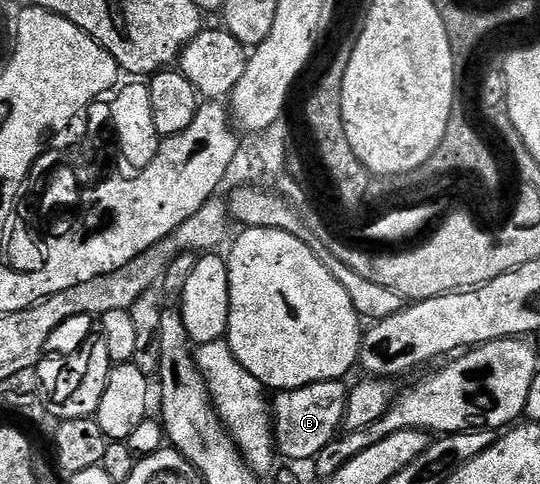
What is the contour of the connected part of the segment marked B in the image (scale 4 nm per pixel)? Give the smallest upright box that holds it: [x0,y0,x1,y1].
[270,380,348,462]

